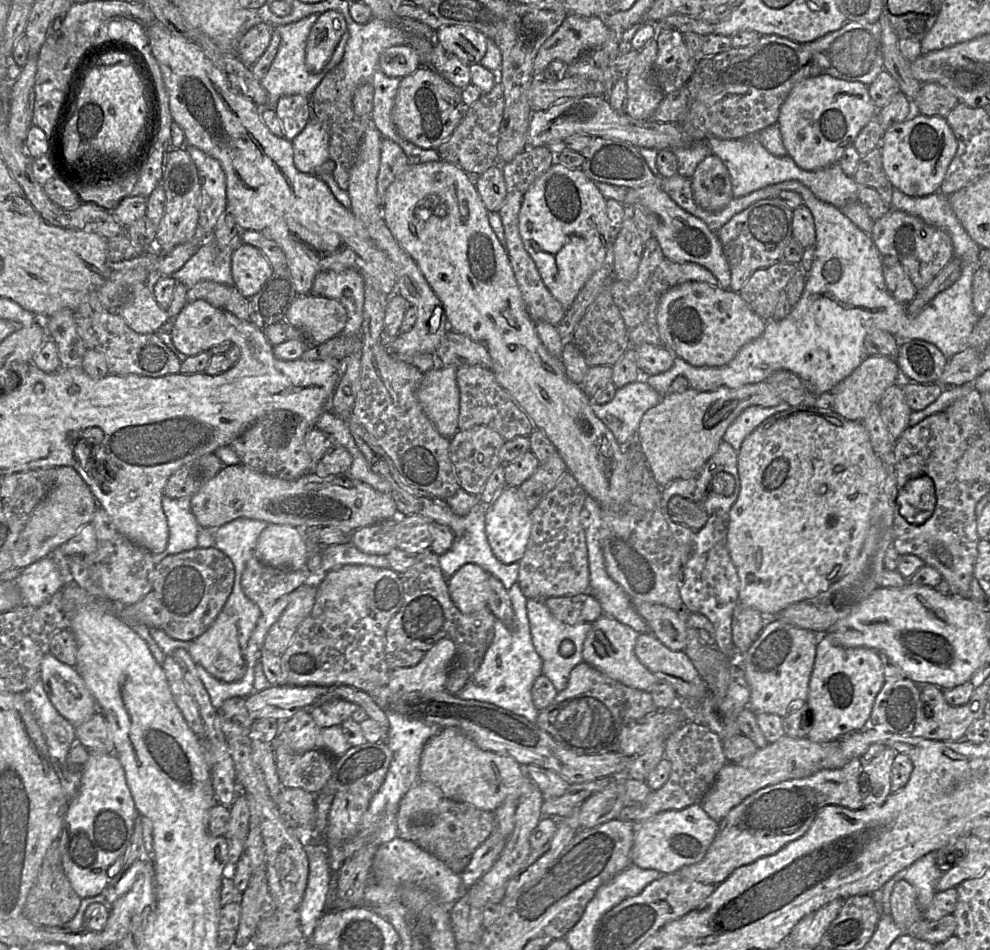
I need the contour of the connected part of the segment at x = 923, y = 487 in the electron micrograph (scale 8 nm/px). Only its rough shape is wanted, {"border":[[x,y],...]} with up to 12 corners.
{"border":[[928,476],[898,490],[901,515],[913,525],[933,514],[936,494]]}

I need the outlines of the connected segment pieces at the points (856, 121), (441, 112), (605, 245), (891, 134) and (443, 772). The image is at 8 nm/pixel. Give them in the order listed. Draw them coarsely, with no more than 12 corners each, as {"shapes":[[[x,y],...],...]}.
{"shapes":[[[820,74],[777,125],[800,168],[839,163],[877,113],[868,86]],[[424,66],[401,78],[397,133],[437,149],[464,117],[461,91]],[[557,161],[519,233],[565,309],[613,243],[606,199]],[[914,112],[884,131],[893,187],[939,191],[957,151],[945,117]],[[455,727],[425,743],[419,778],[491,812],[534,785]]]}

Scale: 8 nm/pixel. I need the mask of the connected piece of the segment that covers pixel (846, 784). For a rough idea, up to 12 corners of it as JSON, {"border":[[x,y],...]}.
{"border":[[861,760],[754,792],[677,873],[718,885],[803,836],[863,808]]}

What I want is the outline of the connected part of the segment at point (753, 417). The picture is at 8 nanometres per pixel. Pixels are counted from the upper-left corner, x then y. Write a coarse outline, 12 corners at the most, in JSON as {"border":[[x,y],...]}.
{"border":[[750,406],[728,427],[723,441],[739,453],[743,442],[769,417],[790,410]]}

